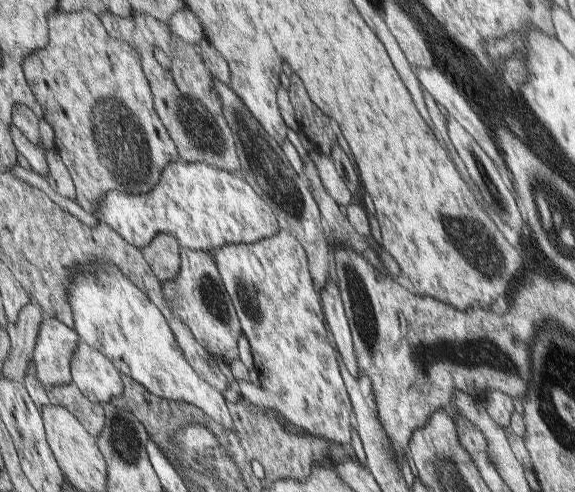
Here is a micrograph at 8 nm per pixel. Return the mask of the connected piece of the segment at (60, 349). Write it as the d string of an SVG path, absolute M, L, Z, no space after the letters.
M51 316L47 317L41 327L34 357L41 384L49 389L74 382L73 357L81 343L83 339L75 327Z

